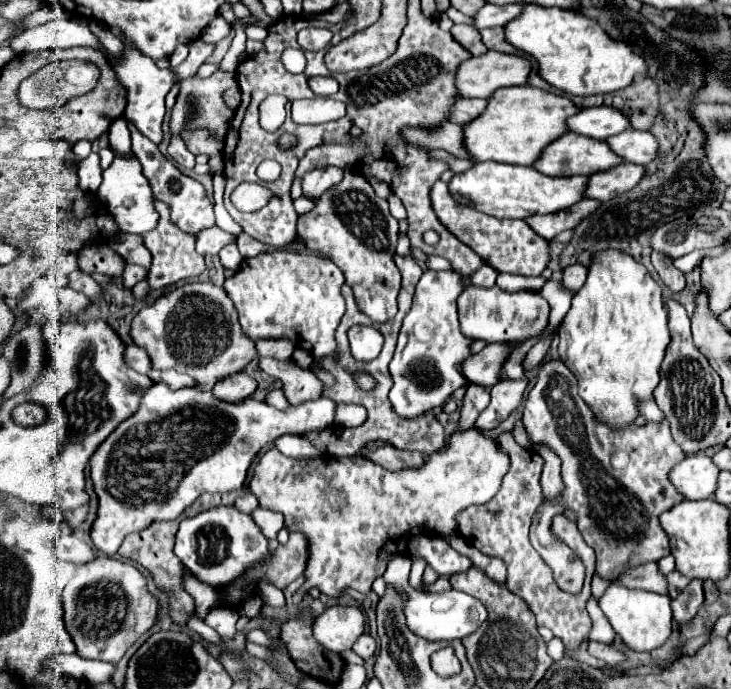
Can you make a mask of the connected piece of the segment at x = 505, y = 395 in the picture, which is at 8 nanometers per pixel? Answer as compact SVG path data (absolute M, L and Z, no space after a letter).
M526 377L520 381L510 381L510 379L498 381L490 391L490 395L492 395L490 405L476 419L476 427L482 431L498 427L520 405L526 383L528 383Z

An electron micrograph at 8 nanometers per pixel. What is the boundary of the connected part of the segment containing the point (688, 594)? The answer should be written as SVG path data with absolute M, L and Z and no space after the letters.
M694 579L690 585L672 601L672 611L674 611L674 621L676 623L686 623L690 621L696 611L700 609L704 601L704 591L702 591L702 581Z

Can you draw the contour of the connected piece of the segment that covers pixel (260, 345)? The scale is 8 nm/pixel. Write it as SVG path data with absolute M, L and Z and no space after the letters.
M258 341L256 351L260 357L290 359L294 353L294 345L290 345L290 341Z

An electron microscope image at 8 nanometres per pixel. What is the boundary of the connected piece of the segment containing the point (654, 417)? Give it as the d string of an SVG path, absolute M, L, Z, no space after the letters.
M636 399L636 407L646 421L660 421L664 417L664 413L658 409L654 399Z

